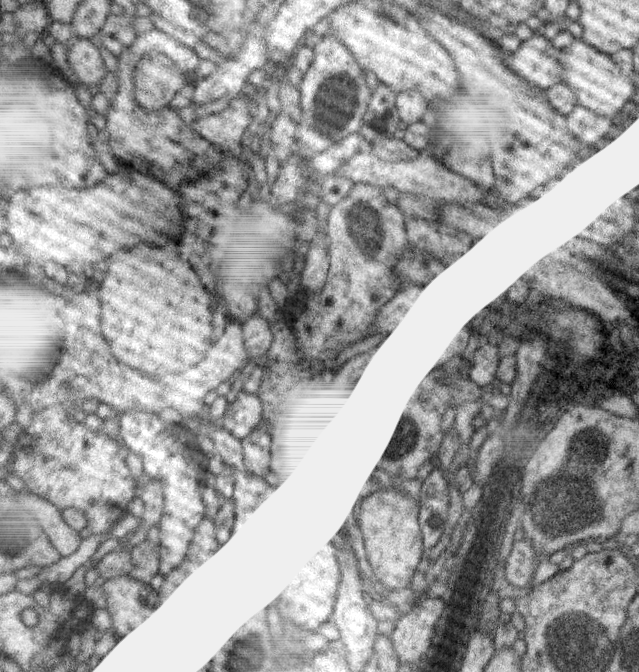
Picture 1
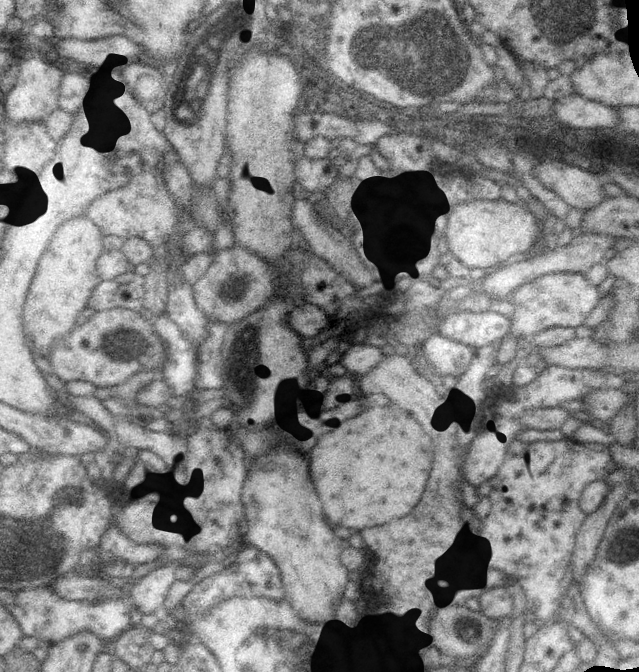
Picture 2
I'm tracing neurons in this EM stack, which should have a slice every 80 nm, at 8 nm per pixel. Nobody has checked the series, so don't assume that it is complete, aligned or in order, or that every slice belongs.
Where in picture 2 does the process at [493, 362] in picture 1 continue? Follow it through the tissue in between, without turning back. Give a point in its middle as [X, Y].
[312, 174]

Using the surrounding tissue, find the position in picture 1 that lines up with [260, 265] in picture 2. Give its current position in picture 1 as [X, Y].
[375, 254]

